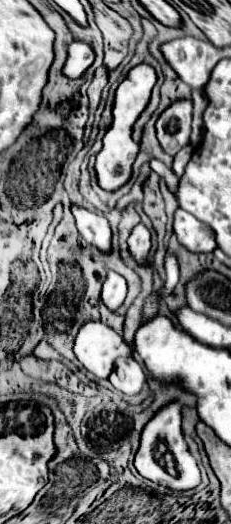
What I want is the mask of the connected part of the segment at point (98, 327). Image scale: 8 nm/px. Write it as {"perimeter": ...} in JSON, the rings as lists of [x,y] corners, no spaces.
{"perimeter":[[[91,320],[81,326],[75,338],[77,360],[97,378],[107,378],[113,370],[113,358],[131,356],[129,344],[101,320]]]}

